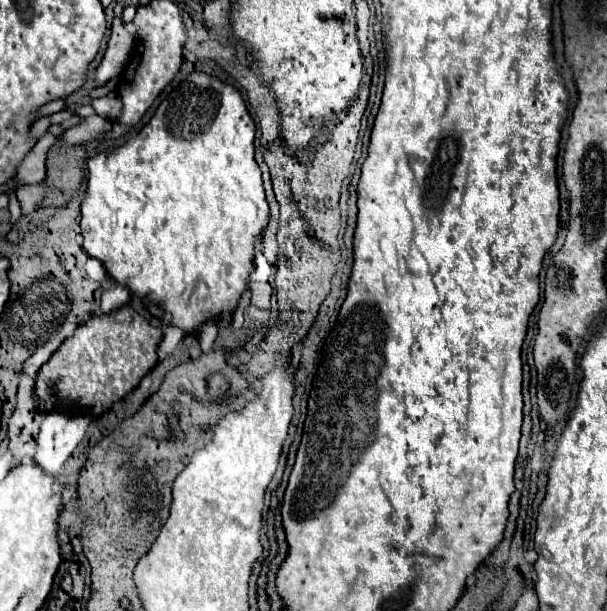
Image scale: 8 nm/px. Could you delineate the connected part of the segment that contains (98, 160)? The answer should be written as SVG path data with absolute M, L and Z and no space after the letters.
M194 72L176 90L170 92L170 96L154 112L152 120L134 138L130 138L122 148L110 150L106 160L104 160L104 152L100 152L88 160L88 190L86 190L86 198L82 202L82 220L80 220L84 252L90 258L100 260L102 266L106 268L106 274L112 280L116 280L118 284L126 286L132 292L132 296L158 304L164 312L170 312L172 314L170 326L176 326L176 328L184 330L186 334L198 334L198 330L204 324L218 320L222 314L234 314L242 300L242 294L250 290L248 276L254 266L256 242L262 236L262 232L270 220L270 208L268 208L268 202L264 196L260 168L254 160L254 136L256 136L256 124L250 118L240 92L236 88L220 82L214 76Z

